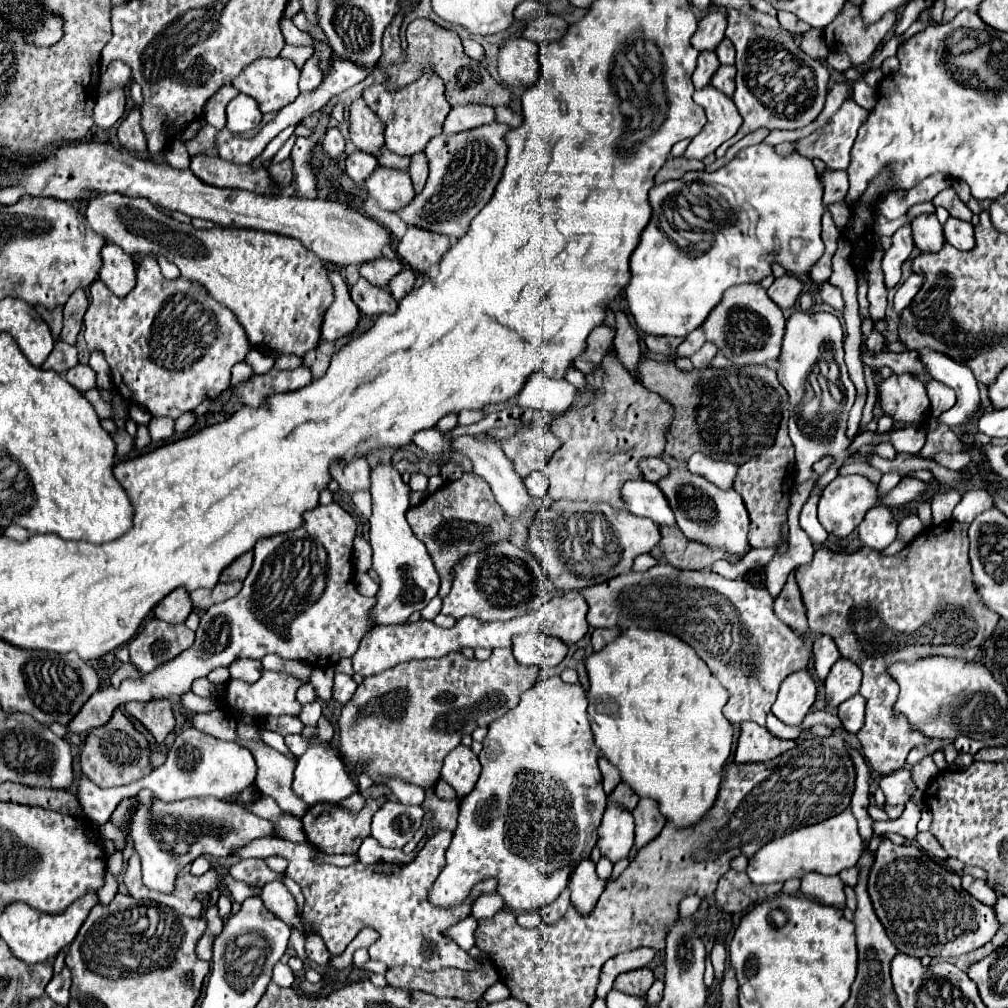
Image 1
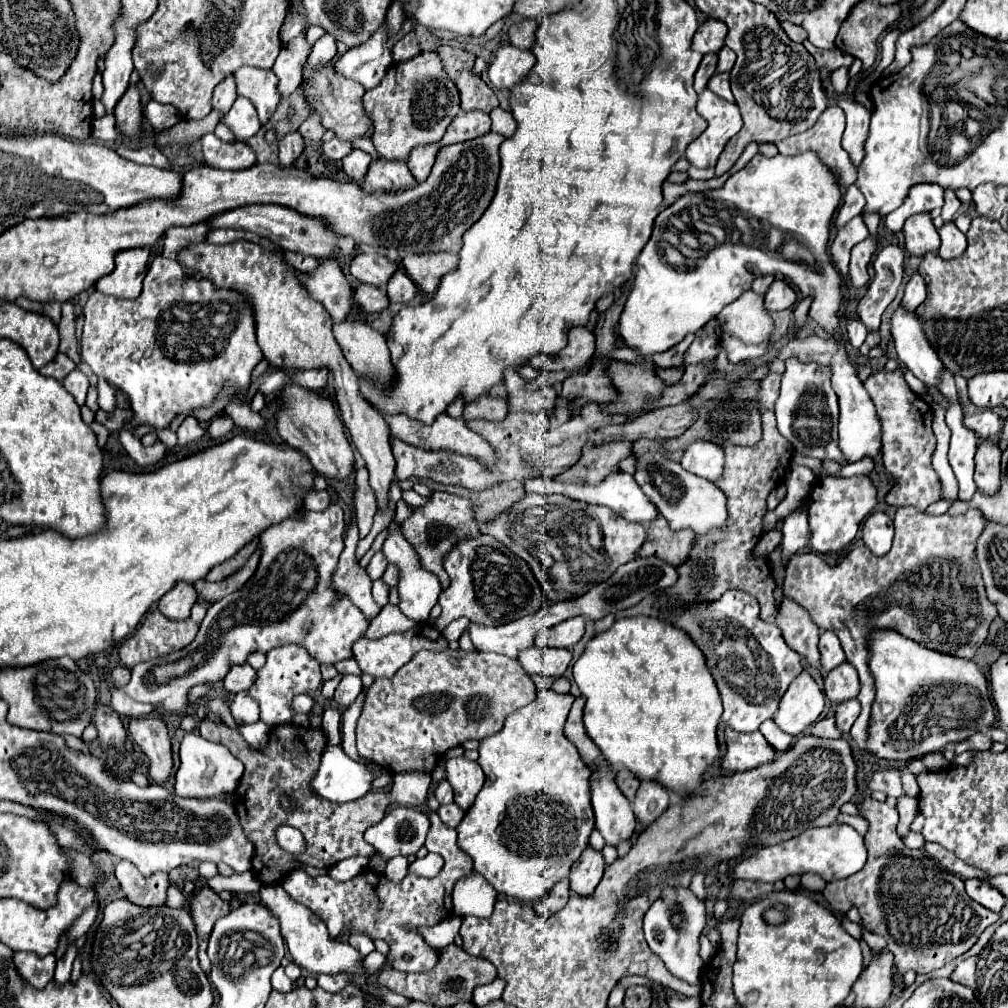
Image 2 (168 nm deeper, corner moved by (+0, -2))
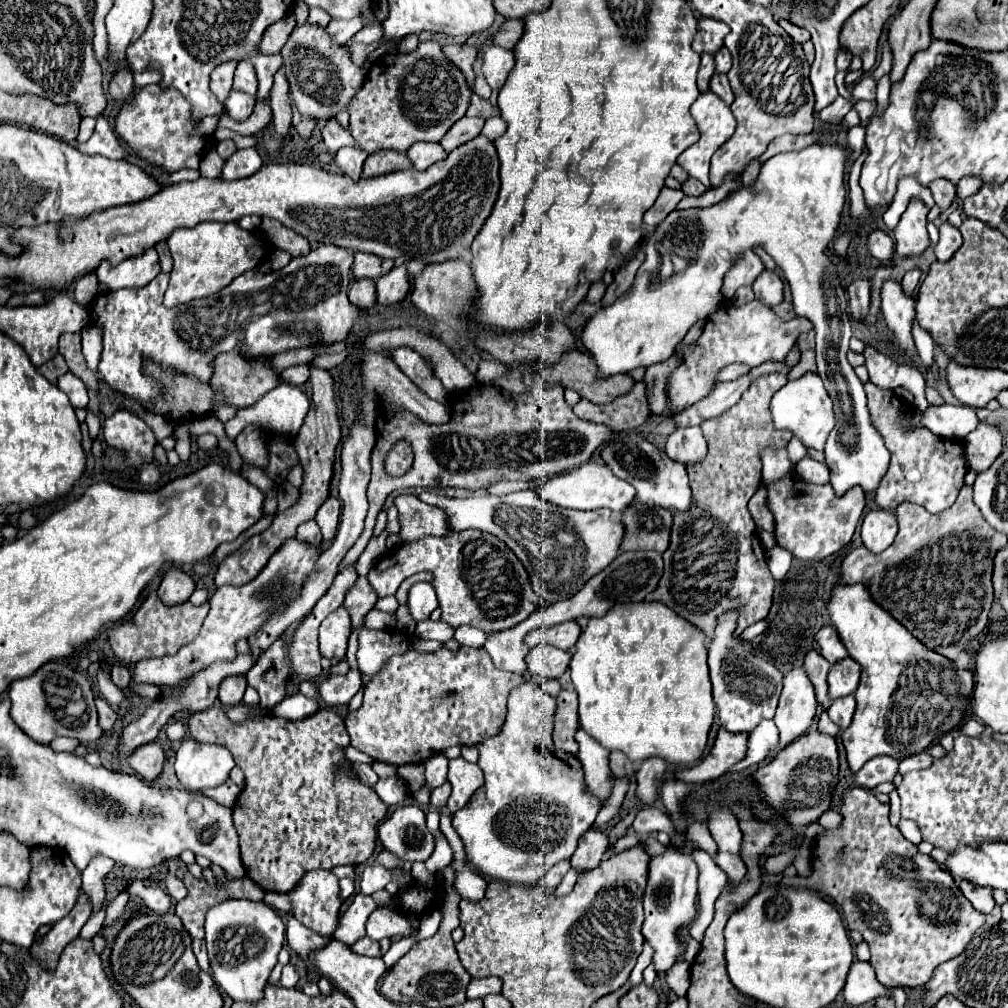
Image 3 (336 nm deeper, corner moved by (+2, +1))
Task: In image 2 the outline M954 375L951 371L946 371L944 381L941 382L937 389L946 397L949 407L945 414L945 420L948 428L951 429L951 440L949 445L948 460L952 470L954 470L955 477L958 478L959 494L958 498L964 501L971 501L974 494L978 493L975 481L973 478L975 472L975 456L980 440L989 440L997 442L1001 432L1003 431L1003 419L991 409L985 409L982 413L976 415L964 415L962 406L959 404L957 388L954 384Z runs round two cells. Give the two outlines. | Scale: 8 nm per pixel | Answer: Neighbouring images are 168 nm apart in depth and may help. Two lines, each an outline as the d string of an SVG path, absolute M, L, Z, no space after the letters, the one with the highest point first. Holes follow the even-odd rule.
M946 371L944 381L937 389L946 397L949 407L945 414L948 428L951 429L951 440L949 445L948 460L955 477L958 478L958 498L971 501L974 494L978 493L973 478L975 472L975 456L980 439L974 431L967 429L964 424L964 411L959 404L957 388L954 384L954 375Z
M985 409L976 415L966 415L964 424L967 429L974 431L980 440L997 442L1003 431L1003 419L991 409Z

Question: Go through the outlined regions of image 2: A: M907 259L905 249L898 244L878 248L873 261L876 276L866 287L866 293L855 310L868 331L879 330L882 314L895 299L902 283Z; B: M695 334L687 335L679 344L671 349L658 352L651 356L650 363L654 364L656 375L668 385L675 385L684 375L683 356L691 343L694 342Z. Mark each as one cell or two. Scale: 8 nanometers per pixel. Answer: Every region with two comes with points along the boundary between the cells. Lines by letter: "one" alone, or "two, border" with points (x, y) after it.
A: one
B: two, border (654, 365), (663, 367), (684, 366)

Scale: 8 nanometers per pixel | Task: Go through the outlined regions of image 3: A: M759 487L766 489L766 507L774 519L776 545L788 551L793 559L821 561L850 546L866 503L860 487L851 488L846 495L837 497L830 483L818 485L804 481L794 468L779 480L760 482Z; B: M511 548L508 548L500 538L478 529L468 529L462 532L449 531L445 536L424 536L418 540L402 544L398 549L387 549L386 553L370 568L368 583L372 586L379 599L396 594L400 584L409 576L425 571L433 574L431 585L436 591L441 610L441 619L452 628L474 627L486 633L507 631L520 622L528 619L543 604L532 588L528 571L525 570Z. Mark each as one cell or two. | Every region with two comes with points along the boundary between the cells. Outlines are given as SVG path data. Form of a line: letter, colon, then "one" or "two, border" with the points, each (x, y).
A: one
B: one

